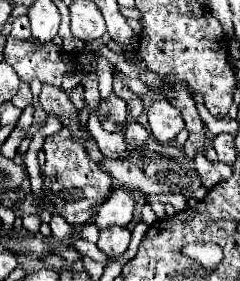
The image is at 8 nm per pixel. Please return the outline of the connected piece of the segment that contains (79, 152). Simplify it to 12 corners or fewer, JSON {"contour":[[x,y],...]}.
{"contour":[[68,128],[46,138],[42,208],[91,222],[112,178]]}

